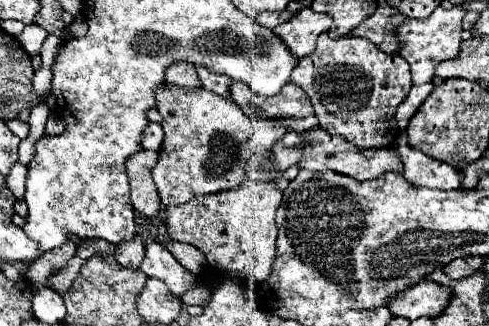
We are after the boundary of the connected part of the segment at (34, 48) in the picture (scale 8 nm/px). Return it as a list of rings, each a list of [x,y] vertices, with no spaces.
[[[31,24],[31,26],[25,26],[25,30],[19,34],[17,40],[21,42],[23,50],[27,50],[27,54],[39,54],[45,38],[47,38],[47,30],[43,26]]]

